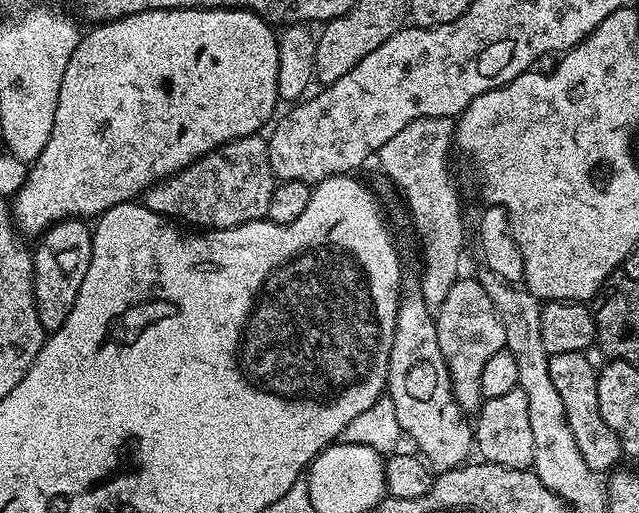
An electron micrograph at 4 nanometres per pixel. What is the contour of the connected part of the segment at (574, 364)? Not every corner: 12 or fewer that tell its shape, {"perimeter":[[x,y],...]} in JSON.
{"perimeter":[[589,355],[551,356],[572,438],[593,472],[623,459],[622,441],[600,418]]}

